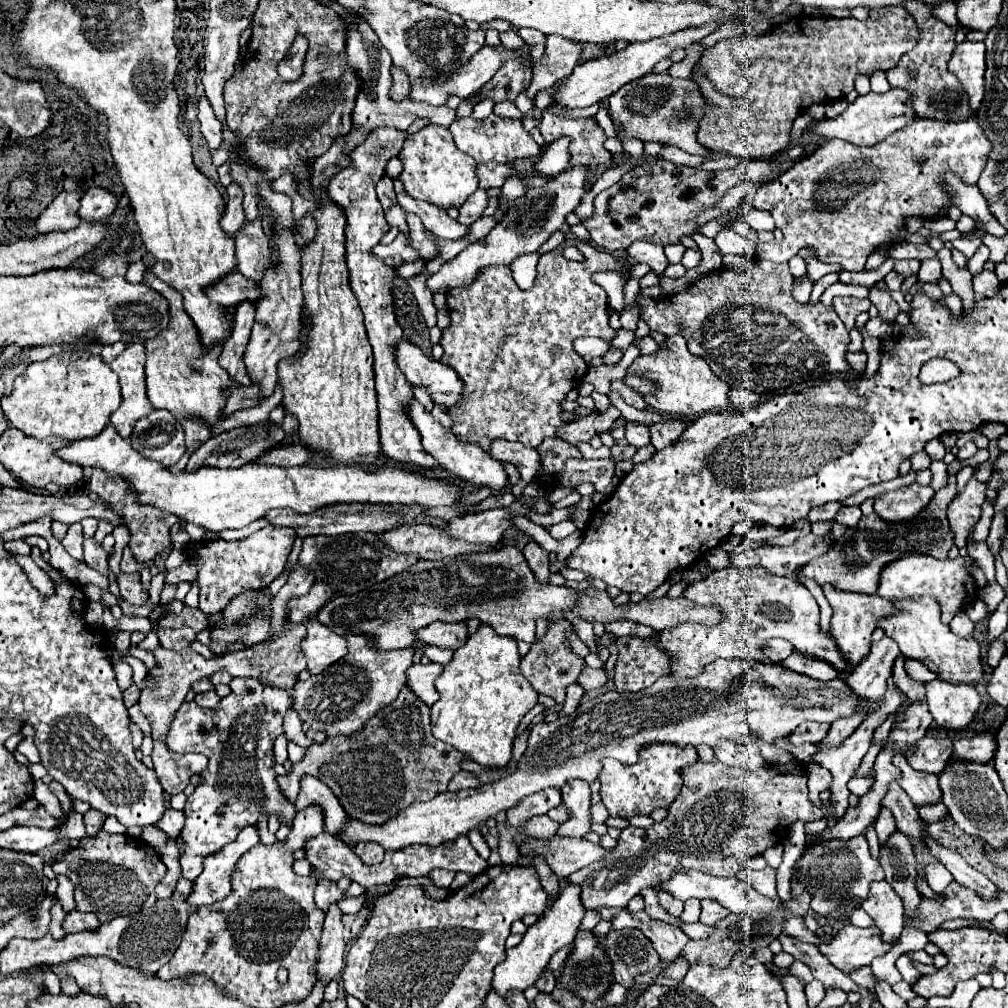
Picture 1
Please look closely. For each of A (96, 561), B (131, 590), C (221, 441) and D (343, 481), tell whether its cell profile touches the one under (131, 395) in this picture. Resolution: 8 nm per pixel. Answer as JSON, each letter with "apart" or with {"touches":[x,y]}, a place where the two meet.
{"A":"apart","B":"apart","C":"apart","D":{"touches":[117,432]}}

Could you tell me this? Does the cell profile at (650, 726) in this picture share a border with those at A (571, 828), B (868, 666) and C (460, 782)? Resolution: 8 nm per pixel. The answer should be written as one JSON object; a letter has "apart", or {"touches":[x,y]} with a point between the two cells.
{"A":{"touches":[575,779]},"B":{"touches":[859,693]},"C":{"touches":[465,788]}}

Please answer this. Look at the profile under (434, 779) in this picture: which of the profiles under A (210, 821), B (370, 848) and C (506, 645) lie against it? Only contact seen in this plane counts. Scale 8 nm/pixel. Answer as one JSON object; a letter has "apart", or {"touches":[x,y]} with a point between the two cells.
{"A":{"touches":[281,792]},"B":"apart","C":{"touches":[442,740]}}

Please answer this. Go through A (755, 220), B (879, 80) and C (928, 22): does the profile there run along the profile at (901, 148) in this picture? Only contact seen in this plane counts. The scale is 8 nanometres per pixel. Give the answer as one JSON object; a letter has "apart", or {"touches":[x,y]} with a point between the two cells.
{"A":{"touches":[767,212]},"B":"apart","C":{"touches":[945,120]}}

